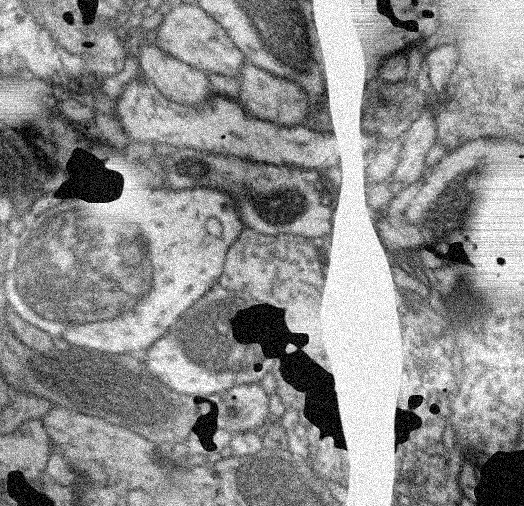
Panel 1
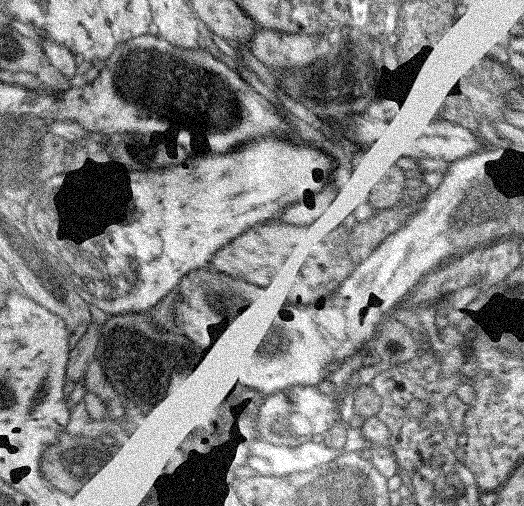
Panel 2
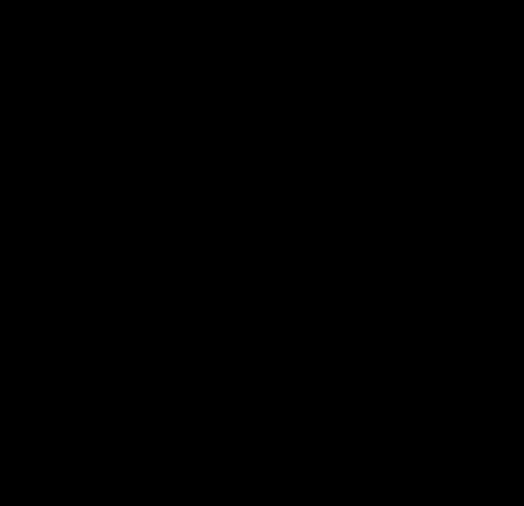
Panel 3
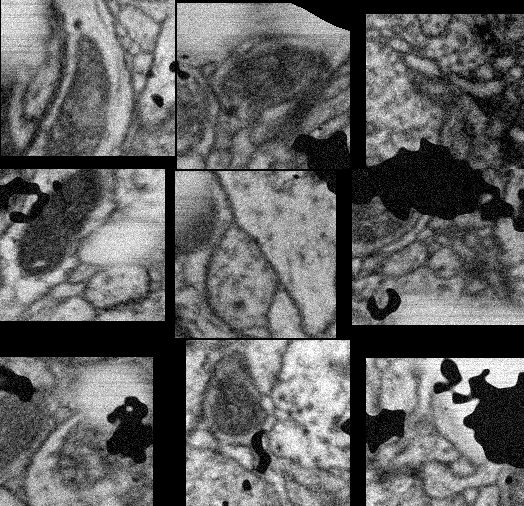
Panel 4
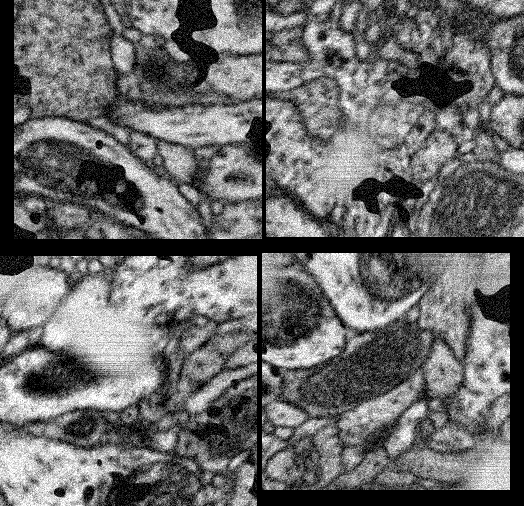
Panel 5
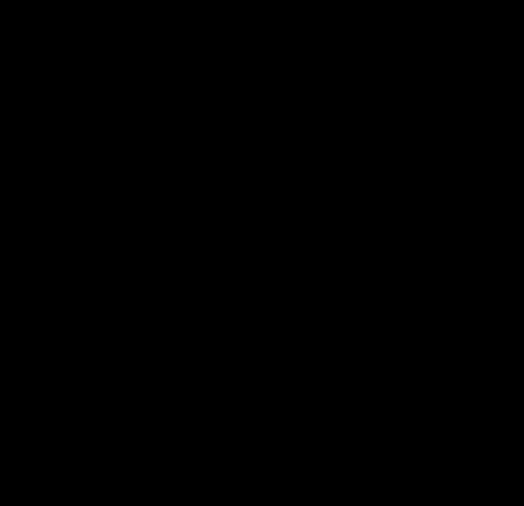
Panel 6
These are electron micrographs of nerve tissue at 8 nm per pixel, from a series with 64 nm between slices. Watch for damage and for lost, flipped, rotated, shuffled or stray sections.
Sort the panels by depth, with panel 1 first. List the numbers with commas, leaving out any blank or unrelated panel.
1, 5, 4, 2

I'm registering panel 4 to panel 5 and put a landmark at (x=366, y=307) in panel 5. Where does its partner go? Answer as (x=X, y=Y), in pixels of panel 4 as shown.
(x=46, y=474)

